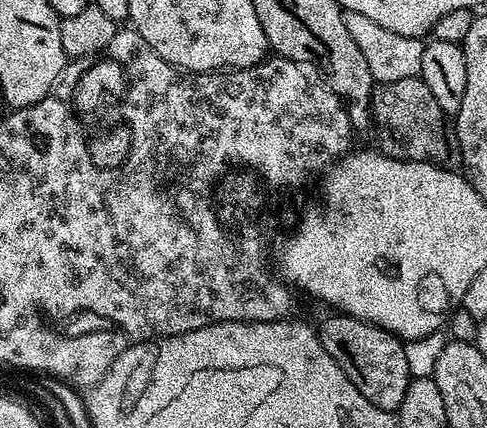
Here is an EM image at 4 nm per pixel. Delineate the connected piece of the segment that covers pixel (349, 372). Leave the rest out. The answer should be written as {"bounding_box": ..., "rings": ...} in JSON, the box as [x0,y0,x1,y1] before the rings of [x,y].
{"bounding_box":[317,315,411,411],"rings":[[[332,315],[317,329],[317,337],[323,343],[323,351],[339,363],[343,375],[359,387],[359,395],[367,399],[375,407],[395,411],[403,403],[403,395],[407,395],[411,376],[407,367],[406,342],[386,329],[375,327],[366,321],[344,315]]]}

